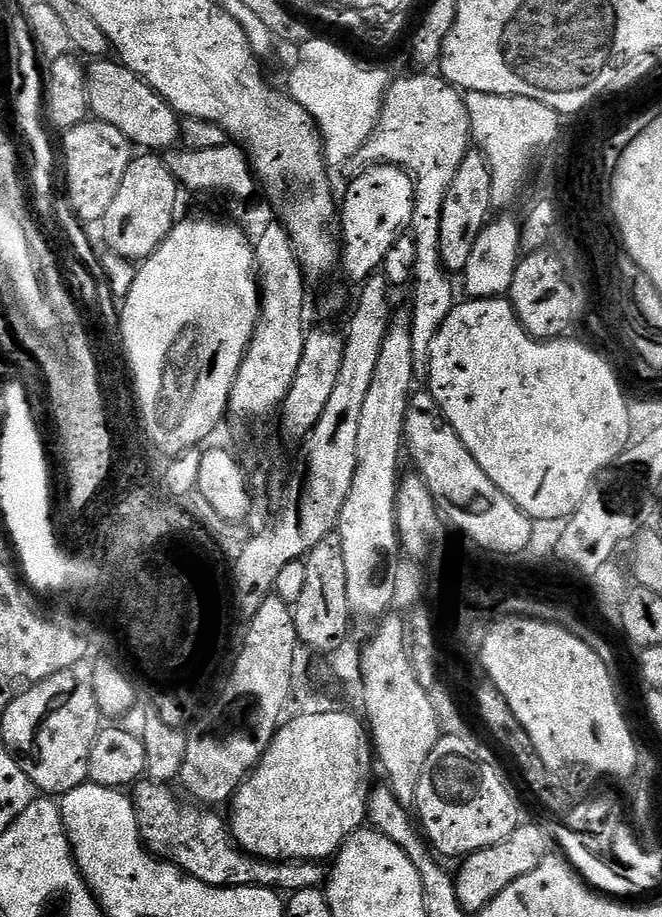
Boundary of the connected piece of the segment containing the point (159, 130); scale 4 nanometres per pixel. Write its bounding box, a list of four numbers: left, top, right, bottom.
[87,58,181,150]

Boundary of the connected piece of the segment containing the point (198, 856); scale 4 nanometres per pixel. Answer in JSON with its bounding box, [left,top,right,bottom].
[130,778,325,894]

